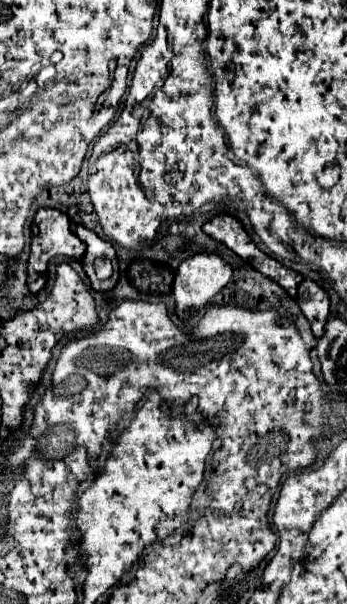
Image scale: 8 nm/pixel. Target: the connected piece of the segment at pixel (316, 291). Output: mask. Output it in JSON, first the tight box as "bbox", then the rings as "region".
{"bbox":[298,279,330,337],"region":[[[304,279],[298,287],[298,305],[306,319],[310,321],[312,333],[316,337],[324,335],[324,327],[330,315],[330,297],[328,293],[312,279]]]}

